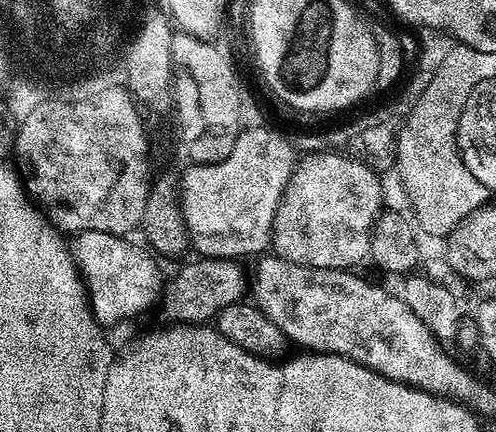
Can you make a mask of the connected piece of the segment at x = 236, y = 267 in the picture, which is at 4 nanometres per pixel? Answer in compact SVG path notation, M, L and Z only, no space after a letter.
M194 258L191 264L183 263L178 273L165 287L160 301L160 309L167 316L167 321L183 324L202 324L217 317L224 306L232 306L243 299L248 292L248 276L242 273L238 260L211 260Z

